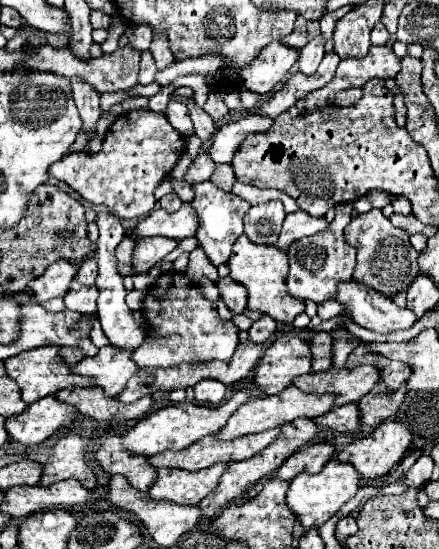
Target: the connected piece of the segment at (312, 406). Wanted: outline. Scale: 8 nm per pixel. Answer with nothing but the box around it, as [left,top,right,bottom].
[215,386,335,440]

